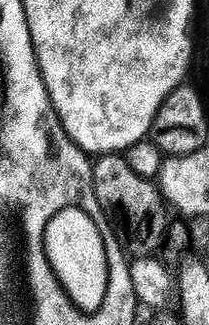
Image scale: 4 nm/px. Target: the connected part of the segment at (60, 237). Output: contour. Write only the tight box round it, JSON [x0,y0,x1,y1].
[45,207,109,304]

